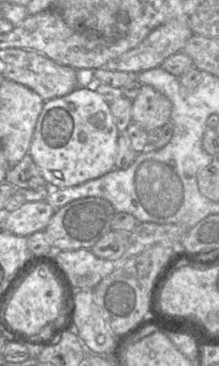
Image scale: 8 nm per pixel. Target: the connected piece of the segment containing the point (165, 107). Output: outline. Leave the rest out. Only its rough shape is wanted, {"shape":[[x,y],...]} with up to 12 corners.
{"shape":[[149,85],[132,100],[132,121],[147,132],[166,124],[170,100]]}

